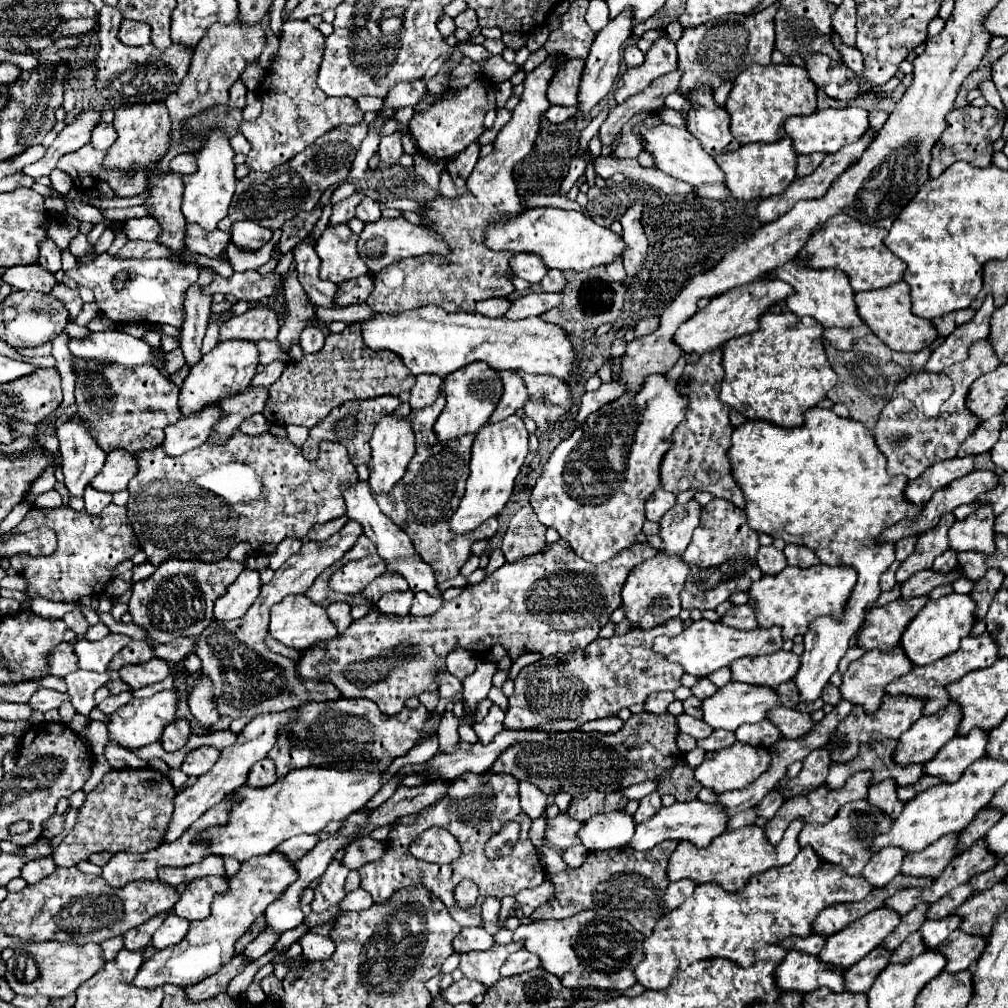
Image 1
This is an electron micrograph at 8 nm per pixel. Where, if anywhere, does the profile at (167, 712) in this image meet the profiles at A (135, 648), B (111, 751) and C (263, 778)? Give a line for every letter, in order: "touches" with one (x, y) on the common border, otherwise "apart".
A: apart
B: touches (122, 745)
C: apart

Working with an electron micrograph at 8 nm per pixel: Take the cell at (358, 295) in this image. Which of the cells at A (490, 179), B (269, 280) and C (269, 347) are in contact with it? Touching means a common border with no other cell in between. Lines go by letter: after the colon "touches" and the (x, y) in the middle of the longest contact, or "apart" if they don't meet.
A: touches (372, 289)
B: apart
C: apart

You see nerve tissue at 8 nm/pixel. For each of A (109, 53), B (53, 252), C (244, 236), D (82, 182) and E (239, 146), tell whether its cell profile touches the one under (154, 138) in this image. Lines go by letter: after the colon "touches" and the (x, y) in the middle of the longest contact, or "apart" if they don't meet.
A: touches (140, 103)
B: apart
C: apart
D: touches (102, 161)
E: apart

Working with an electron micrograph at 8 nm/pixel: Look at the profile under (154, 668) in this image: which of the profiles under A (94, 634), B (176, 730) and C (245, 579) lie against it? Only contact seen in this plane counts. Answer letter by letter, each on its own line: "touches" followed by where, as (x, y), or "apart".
A: apart
B: apart
C: apart

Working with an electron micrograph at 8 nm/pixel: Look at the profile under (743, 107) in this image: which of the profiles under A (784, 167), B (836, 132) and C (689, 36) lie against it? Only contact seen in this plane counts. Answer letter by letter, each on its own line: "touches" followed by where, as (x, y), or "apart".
A: touches (763, 142)
B: touches (795, 115)
C: touches (749, 66)

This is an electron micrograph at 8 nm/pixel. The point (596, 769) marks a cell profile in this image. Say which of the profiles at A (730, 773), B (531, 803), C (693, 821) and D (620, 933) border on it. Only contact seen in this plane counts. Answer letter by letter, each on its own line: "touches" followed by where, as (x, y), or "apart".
A: touches (696, 779)
B: touches (536, 786)
C: touches (687, 800)
D: apart

